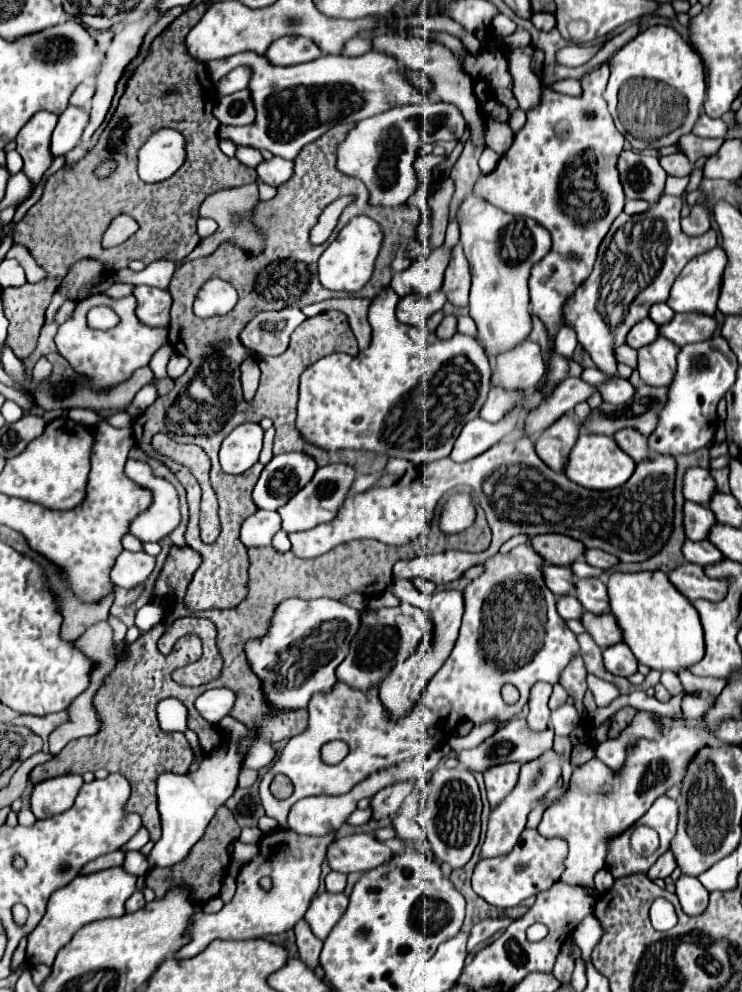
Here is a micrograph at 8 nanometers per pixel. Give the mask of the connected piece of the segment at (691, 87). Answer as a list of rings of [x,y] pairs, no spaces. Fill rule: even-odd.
[[[648,27],[626,43],[608,65],[610,81],[604,97],[616,127],[624,131],[632,149],[668,147],[674,145],[680,135],[692,131],[706,93],[704,67],[696,51],[672,27]]]

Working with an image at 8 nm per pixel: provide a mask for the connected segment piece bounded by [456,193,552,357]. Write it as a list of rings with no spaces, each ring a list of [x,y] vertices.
[[[466,195],[456,211],[460,225],[460,245],[470,261],[472,289],[470,289],[470,317],[476,321],[478,339],[488,349],[490,357],[508,351],[524,341],[532,329],[528,311],[528,275],[530,265],[540,261],[552,241],[550,233],[528,217],[514,217],[490,205],[482,197]]]

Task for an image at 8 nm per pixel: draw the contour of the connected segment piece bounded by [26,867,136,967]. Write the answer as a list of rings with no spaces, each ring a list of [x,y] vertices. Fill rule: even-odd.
[[[110,867],[98,873],[80,875],[70,885],[58,889],[52,893],[46,913],[38,927],[28,935],[26,945],[26,963],[32,965],[52,965],[56,953],[72,939],[72,935],[86,923],[108,919],[108,917],[120,917],[124,913],[126,899],[136,891],[136,875],[130,875],[122,867]]]

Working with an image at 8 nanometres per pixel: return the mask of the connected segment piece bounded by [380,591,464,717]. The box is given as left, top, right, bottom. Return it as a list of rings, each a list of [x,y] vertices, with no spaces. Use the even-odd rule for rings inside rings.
[[[440,591],[440,593],[432,595],[430,619],[432,619],[434,631],[436,631],[432,641],[422,643],[414,655],[410,655],[406,661],[398,663],[380,685],[380,699],[384,701],[384,707],[388,709],[390,717],[402,717],[404,713],[408,713],[408,709],[412,709],[412,703],[416,703],[416,697],[420,697],[420,693],[424,691],[424,685],[428,685],[432,675],[444,665],[444,661],[448,659],[448,655],[456,643],[462,613],[464,613],[464,601],[462,601],[460,591]]]

